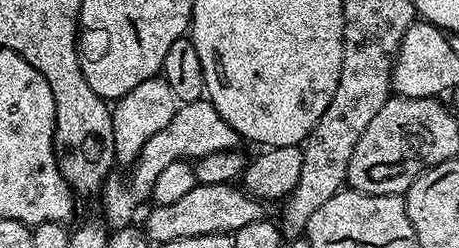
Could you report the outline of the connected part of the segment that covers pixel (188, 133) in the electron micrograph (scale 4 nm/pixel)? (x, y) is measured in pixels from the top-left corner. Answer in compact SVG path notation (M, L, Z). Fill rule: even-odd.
M203 97L191 103L181 104L177 113L172 117L172 121L168 121L168 125L160 129L160 133L148 137L148 143L144 145L138 158L133 160L134 191L128 184L121 183L117 177L106 180L100 192L102 211L107 219L105 222L114 229L131 226L133 219L130 218L133 217L134 210L138 207L138 199L144 198L145 195L147 198L153 192L156 177L160 177L160 173L168 169L168 165L181 159L193 161L217 151L233 151L239 146L238 143L240 143L240 137L236 129L232 129L232 125L228 125L228 121L224 121L224 117L216 113L209 98Z

